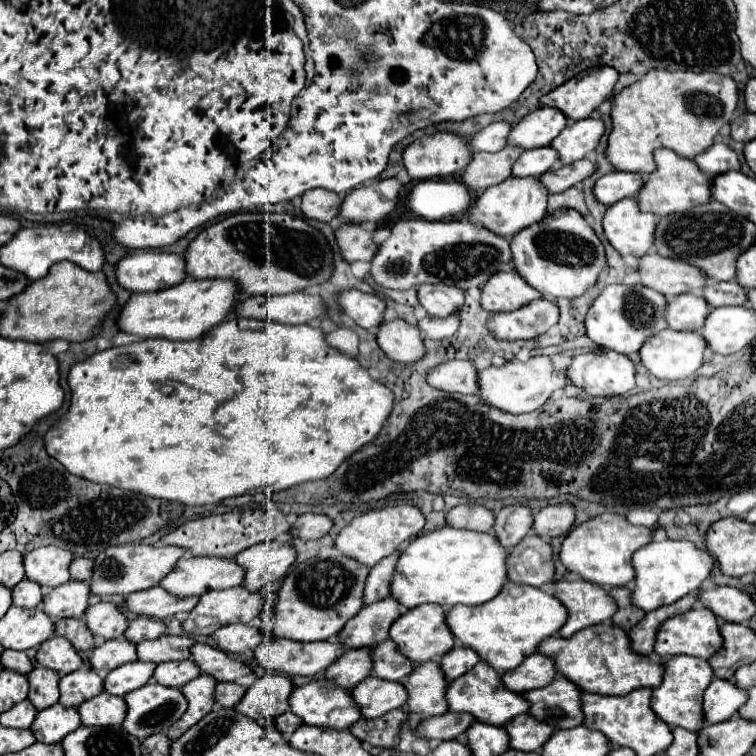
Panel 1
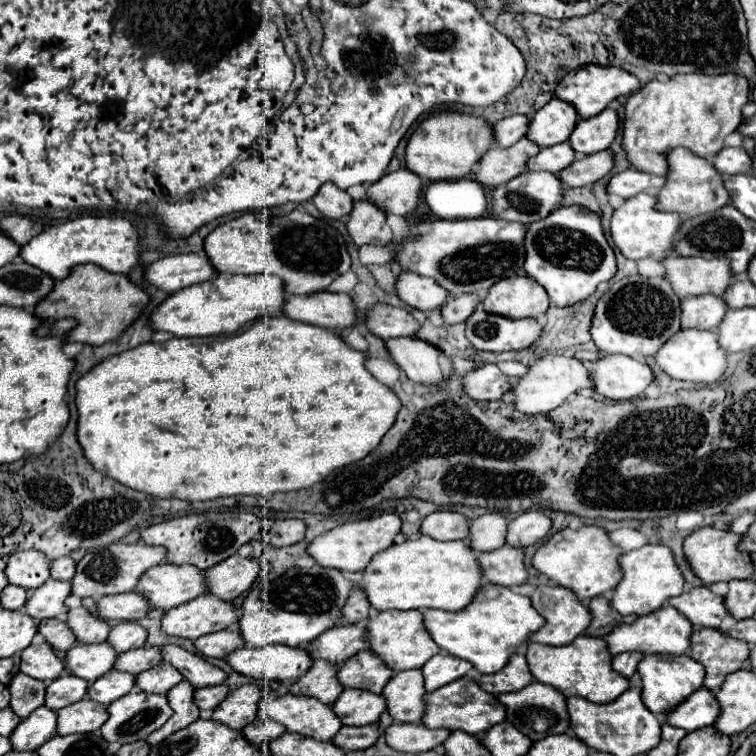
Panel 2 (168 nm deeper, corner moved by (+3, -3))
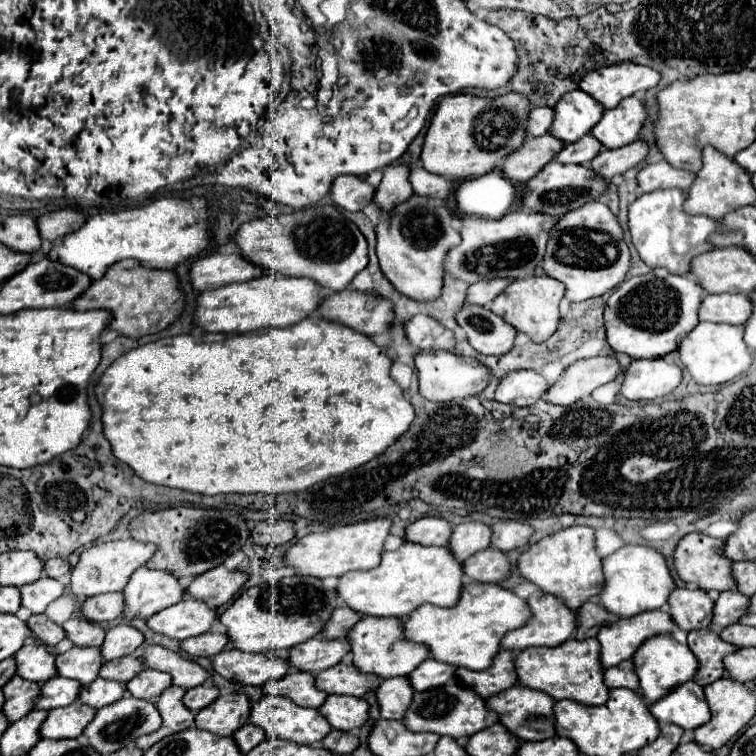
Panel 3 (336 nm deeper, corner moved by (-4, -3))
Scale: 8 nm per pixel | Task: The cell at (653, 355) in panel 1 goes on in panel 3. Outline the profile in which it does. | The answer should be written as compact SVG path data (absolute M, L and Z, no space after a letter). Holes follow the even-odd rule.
M699 323L677 349L681 363L699 385L723 385L743 375L751 365L751 349L743 341L743 327L723 323Z

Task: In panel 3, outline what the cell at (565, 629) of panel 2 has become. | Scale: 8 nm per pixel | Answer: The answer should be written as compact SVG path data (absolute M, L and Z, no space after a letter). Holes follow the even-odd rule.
M537 589L527 599L527 605L531 607L531 613L533 613L531 621L525 627L507 633L507 637L503 637L503 641L501 641L501 647L503 649L523 651L527 647L535 647L535 645L541 645L541 647L557 647L557 645L561 645L563 641L567 641L577 631L577 613L571 611L563 601L559 601L557 595L543 593L543 591Z

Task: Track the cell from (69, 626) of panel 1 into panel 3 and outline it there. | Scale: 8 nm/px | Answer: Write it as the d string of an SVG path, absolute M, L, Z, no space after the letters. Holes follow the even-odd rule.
M33 615L27 625L33 629L33 633L39 637L41 643L45 645L57 645L63 637L65 637L65 631L61 625L53 623L47 615Z

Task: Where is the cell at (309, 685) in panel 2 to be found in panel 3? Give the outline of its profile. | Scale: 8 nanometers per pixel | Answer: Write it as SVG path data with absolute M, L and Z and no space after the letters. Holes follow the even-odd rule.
M307 671L289 673L283 679L275 679L275 681L267 683L265 689L267 689L269 695L289 697L291 701L295 701L301 707L315 707L315 709L319 709L325 703L325 699L327 699L327 693L317 689L315 675L307 673Z

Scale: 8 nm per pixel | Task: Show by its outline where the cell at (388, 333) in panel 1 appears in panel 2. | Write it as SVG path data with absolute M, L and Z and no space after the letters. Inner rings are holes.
M402 337L390 339L386 345L392 359L414 383L442 385L454 371L452 361L448 361L444 353L422 339Z

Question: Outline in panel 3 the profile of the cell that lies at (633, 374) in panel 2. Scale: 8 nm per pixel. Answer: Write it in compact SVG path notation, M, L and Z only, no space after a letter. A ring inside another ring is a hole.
M633 359L623 373L621 395L633 401L653 401L665 397L681 383L681 369L663 359Z

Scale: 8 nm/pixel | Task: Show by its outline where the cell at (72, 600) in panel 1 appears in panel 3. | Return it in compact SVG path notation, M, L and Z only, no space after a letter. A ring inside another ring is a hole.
M41 577L39 581L31 585L23 585L23 607L31 609L33 613L45 613L51 601L59 599L63 595L65 587L61 581L51 577Z

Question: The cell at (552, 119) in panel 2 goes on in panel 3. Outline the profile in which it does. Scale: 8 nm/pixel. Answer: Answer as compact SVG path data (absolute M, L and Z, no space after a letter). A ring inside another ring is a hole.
M575 89L565 93L553 111L555 117L549 127L549 135L563 143L573 143L591 131L605 109L591 95Z

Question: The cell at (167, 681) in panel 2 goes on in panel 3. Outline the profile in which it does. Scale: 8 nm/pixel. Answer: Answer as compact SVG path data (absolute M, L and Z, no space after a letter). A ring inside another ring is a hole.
M143 669L137 677L133 677L129 683L125 683L127 691L133 697L139 699L147 699L147 701L157 701L161 697L161 693L171 685L171 675L163 673L163 671L151 671L151 669Z

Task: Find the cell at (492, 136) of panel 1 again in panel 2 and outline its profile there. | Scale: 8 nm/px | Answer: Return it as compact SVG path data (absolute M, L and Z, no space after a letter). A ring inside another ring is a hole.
M512 115L496 123L496 145L510 147L528 133L528 115Z

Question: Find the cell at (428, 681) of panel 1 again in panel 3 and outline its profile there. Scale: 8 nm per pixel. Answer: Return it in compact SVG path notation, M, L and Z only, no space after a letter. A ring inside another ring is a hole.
M409 677L385 679L377 689L381 715L385 719L403 719L413 703L413 685Z

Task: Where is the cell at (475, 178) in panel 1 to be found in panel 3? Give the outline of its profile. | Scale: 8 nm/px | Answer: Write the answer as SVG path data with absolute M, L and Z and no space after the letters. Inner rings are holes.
M551 135L525 139L519 149L505 157L501 173L515 183L525 183L535 177L535 173L543 169L543 165L547 165L555 157L555 153L559 153L561 147L563 143L555 141L555 137Z

